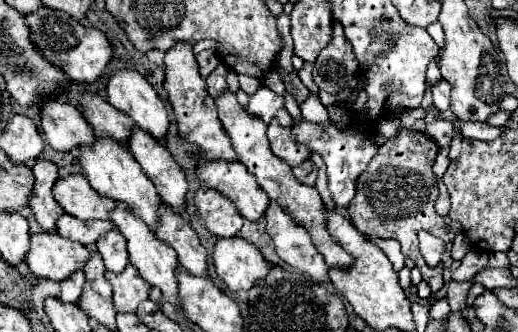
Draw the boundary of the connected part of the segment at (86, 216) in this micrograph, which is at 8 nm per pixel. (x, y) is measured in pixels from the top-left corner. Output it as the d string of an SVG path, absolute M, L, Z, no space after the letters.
M68 174L66 178L58 178L52 192L54 200L64 208L64 212L80 220L108 220L108 212L116 206L114 200L94 192L82 174Z

